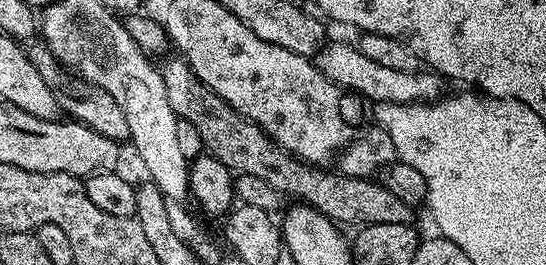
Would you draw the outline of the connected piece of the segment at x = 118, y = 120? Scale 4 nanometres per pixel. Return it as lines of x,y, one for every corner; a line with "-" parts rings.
43,42
33,43
32,46
32,49
30,47
27,49
26,54
30,58
34,70
38,70
38,74
42,74
42,82
46,82
49,90
56,95
56,107
65,117
75,120
77,124
84,124
85,127
110,140
124,142
129,139
130,122
126,122
126,114
122,114
122,106
118,106
118,102
114,102
114,98
110,98
110,94
106,94
106,90
102,90
96,84
88,83
87,80
79,79
67,71

